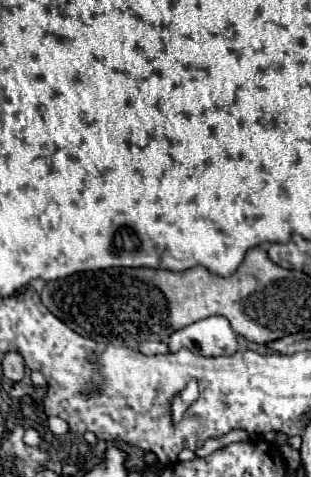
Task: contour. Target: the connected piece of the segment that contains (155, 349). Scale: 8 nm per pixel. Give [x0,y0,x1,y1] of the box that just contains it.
[140,341,168,355]

